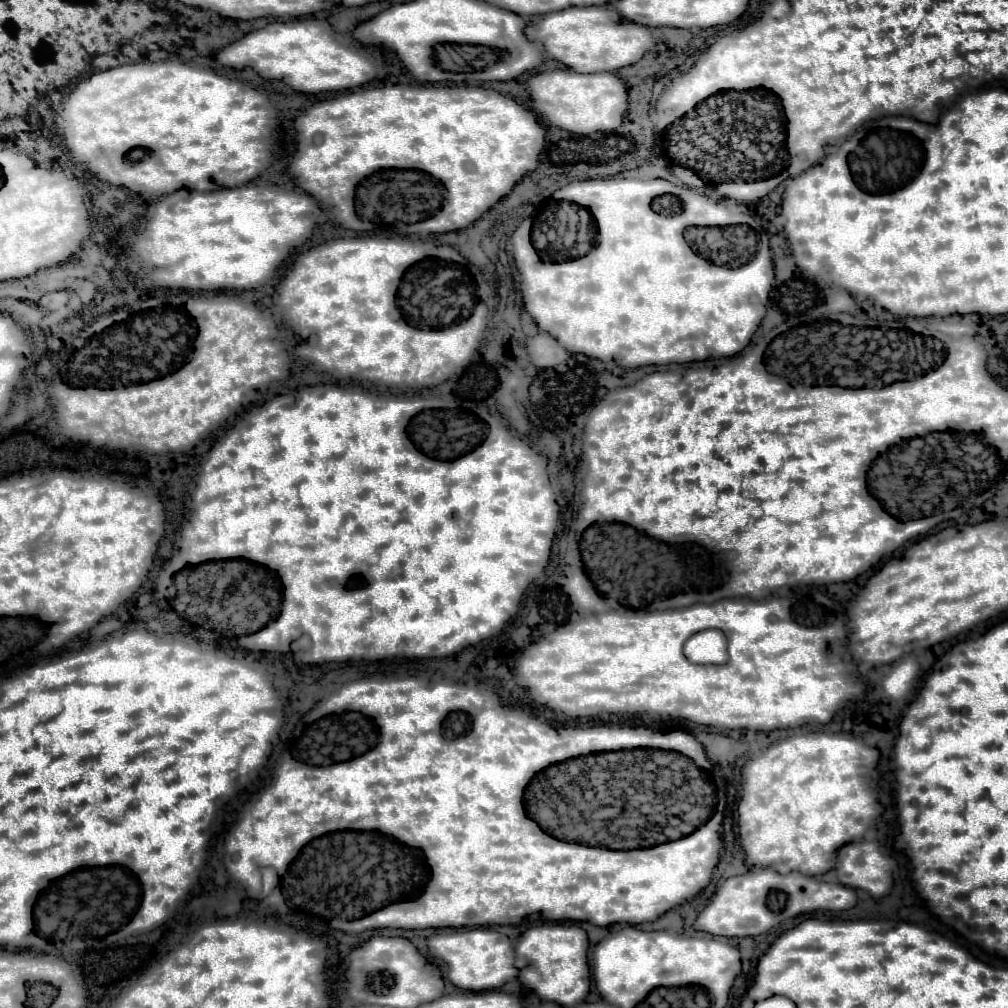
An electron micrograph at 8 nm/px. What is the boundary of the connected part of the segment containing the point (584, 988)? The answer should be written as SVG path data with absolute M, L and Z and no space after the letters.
M545 923L527 929L515 947L515 965L521 971L521 983L535 991L545 1001L573 1007L581 1003L591 991L589 973L589 937L587 931L571 923Z

